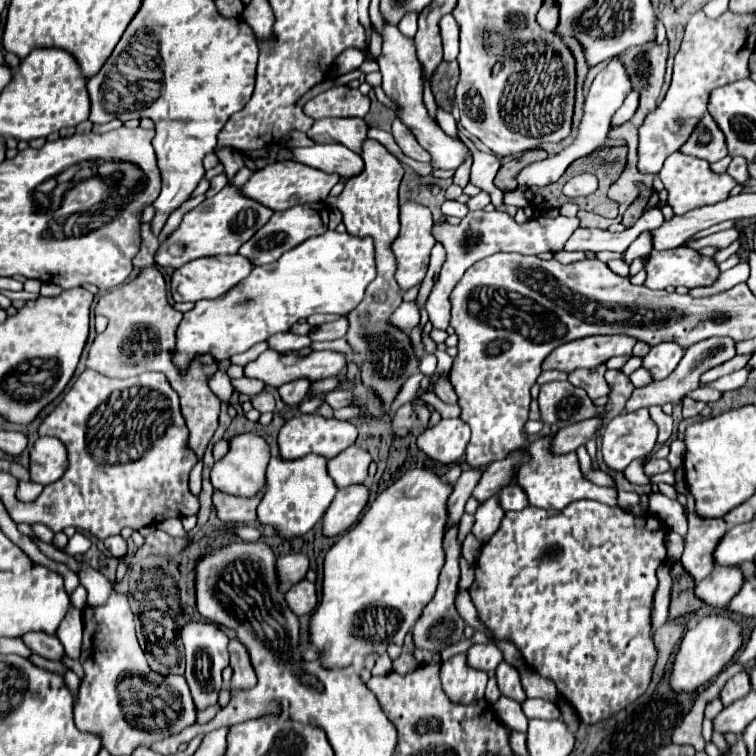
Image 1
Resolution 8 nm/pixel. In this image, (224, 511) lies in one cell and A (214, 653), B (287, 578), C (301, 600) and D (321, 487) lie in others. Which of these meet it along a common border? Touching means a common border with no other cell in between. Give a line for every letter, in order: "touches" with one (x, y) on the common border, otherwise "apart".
A: apart
B: apart
C: apart
D: touches (258, 504)

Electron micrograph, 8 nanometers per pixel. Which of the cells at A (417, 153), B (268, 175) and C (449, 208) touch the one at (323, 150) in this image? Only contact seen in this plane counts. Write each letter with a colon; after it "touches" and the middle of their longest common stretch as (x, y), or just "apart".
A: apart
B: touches (316, 167)
C: apart

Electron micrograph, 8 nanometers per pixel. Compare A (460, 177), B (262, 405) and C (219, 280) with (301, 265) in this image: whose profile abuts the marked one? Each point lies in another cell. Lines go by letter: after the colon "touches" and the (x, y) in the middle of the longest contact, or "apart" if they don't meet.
A: apart
B: apart
C: touches (228, 290)

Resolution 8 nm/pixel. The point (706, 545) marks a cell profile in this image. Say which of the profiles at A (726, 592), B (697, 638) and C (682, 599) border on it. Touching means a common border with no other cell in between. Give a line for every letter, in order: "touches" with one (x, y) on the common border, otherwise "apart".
A: touches (707, 575)
B: apart
C: touches (687, 571)

